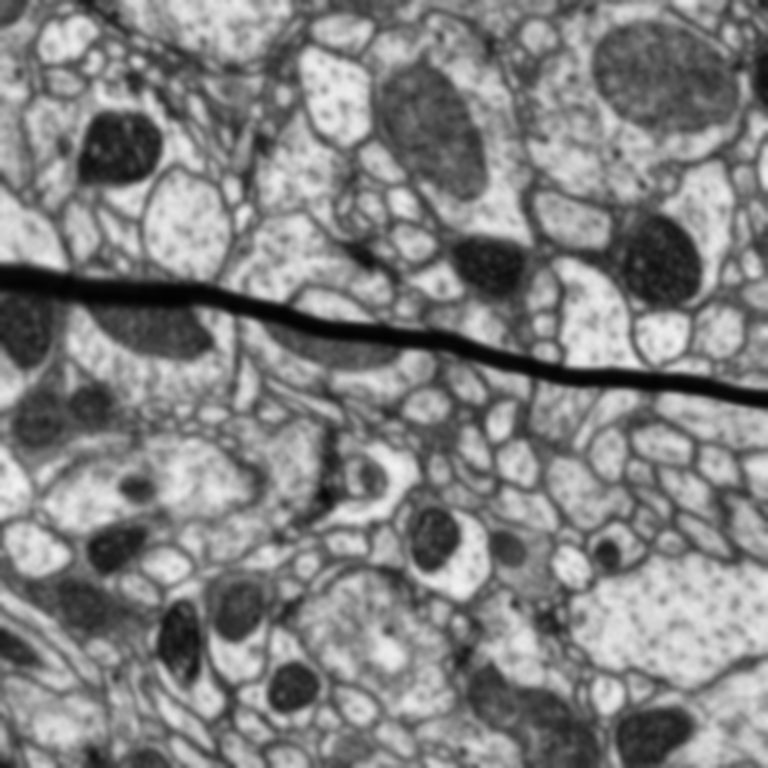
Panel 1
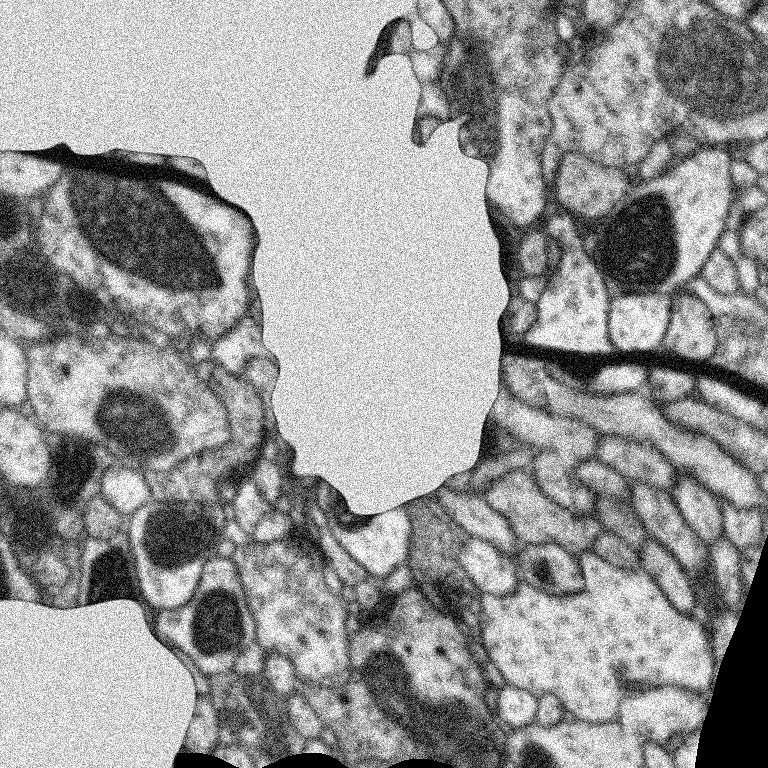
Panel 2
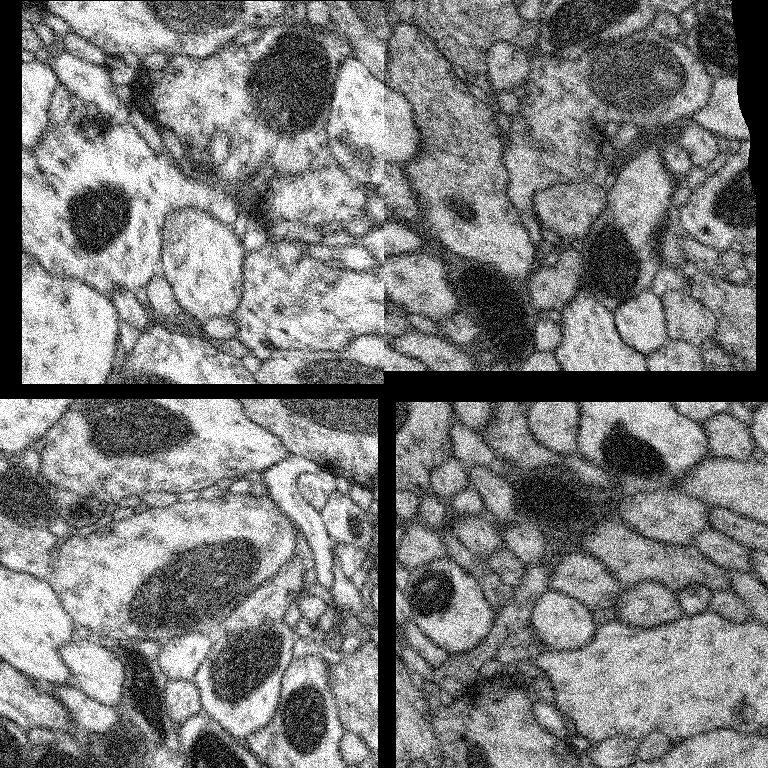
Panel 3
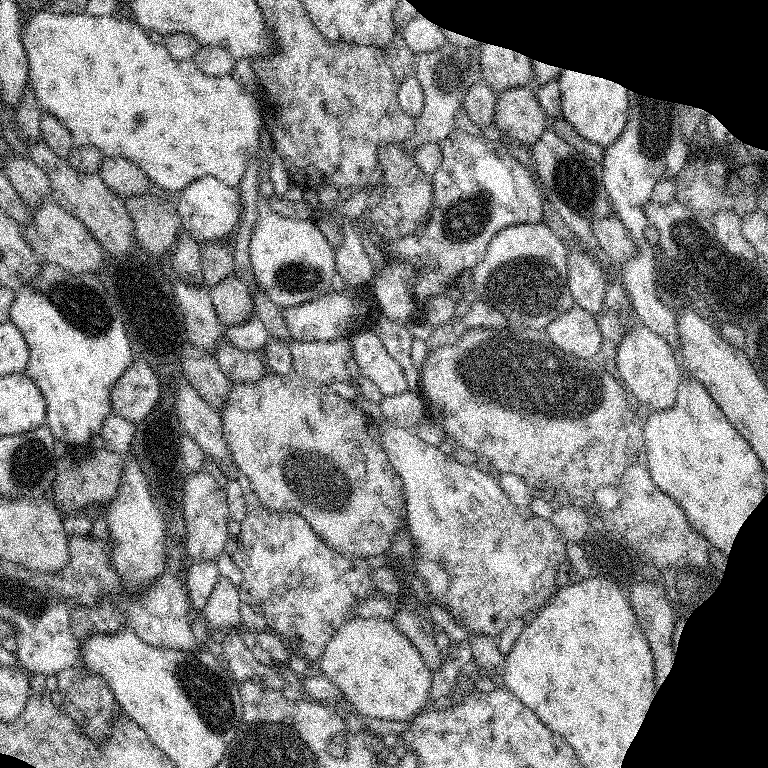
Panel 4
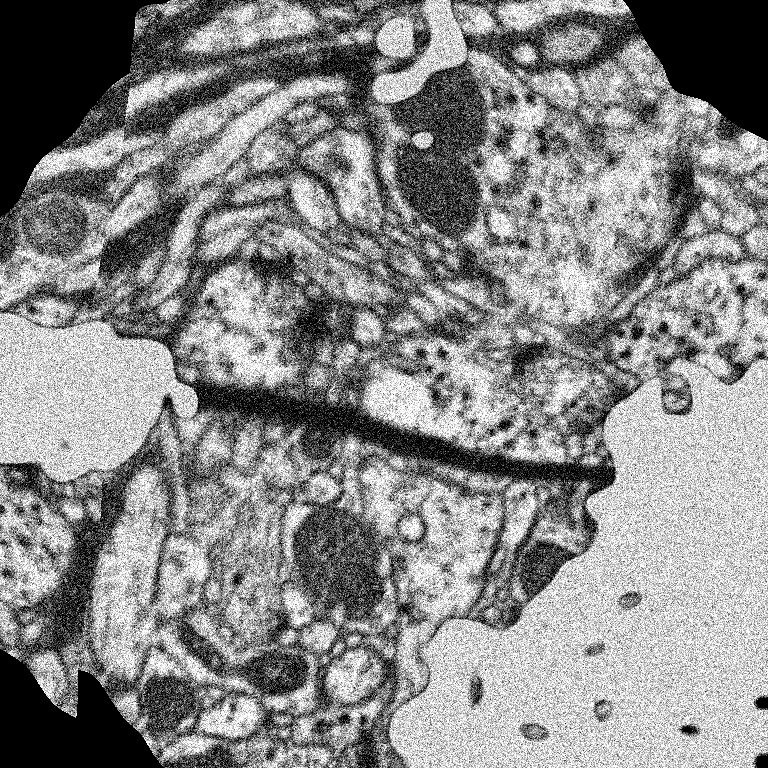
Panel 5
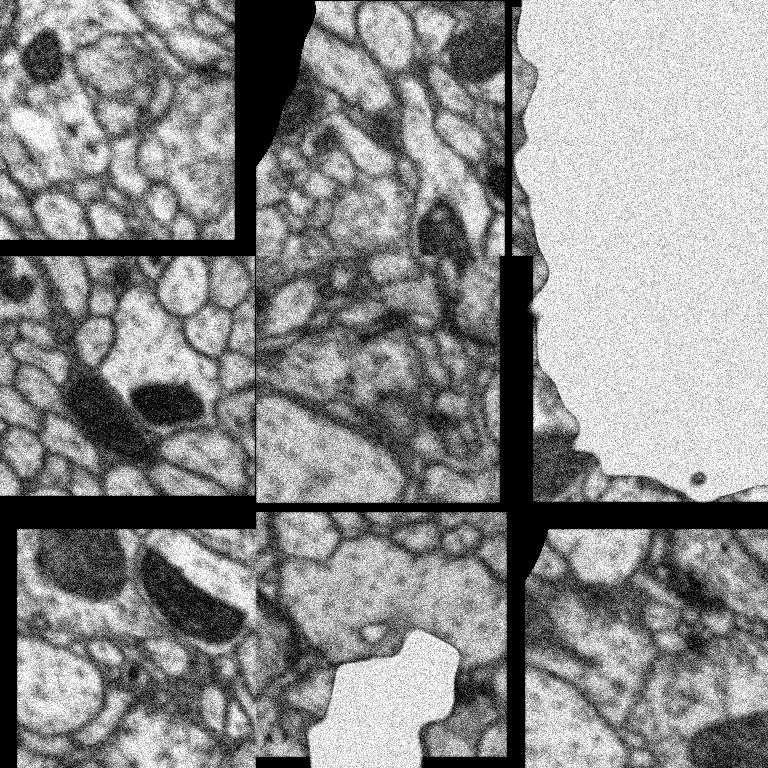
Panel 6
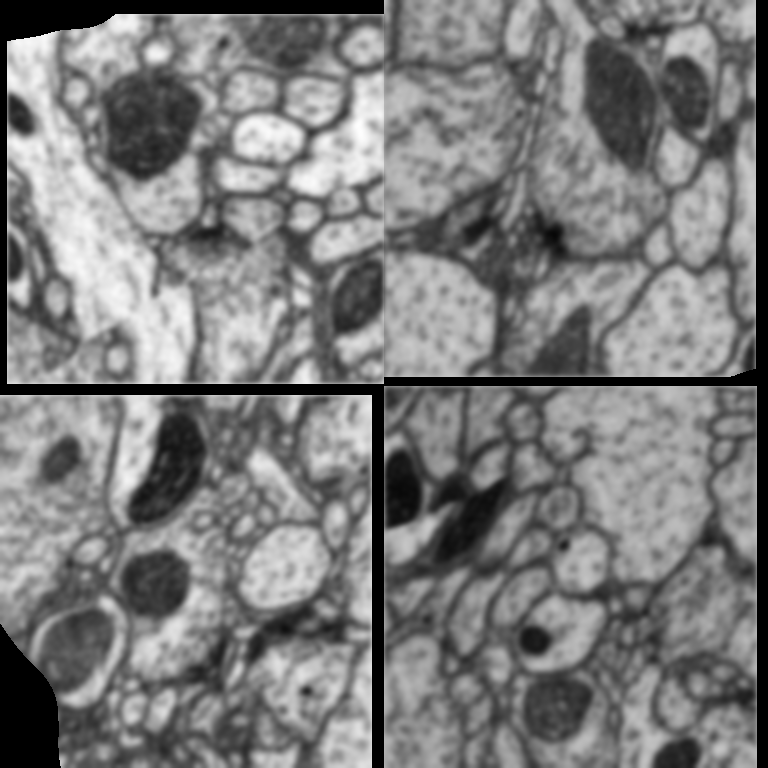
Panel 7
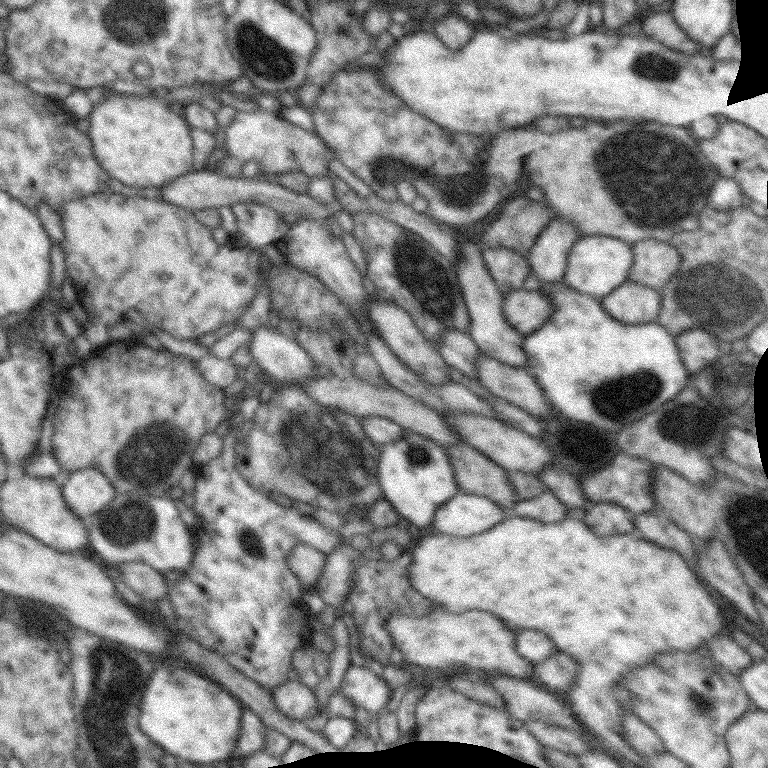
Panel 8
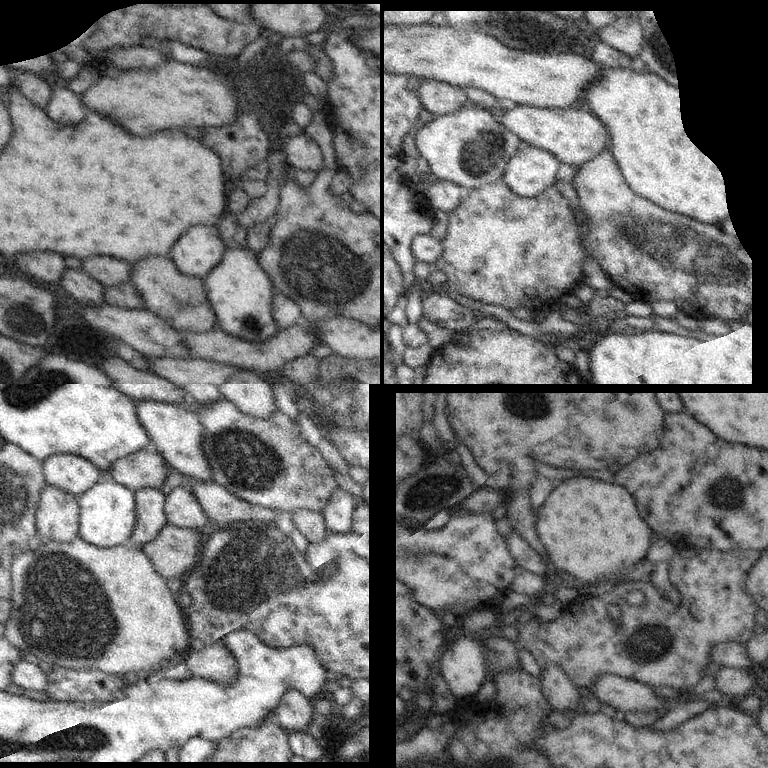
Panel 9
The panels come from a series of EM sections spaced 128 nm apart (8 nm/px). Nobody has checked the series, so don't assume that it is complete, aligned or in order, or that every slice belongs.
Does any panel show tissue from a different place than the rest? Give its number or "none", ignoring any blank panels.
5

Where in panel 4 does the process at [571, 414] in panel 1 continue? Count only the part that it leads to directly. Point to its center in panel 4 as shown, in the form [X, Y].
[133, 394]

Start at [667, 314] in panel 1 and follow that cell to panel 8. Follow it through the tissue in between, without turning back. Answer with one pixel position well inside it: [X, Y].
[599, 264]

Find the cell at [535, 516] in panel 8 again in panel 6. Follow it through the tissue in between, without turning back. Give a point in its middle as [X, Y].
[84, 485]

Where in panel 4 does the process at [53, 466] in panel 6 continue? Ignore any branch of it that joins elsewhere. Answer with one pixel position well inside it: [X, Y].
[217, 262]

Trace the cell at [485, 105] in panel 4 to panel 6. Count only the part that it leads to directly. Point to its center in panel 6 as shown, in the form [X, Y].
[107, 222]

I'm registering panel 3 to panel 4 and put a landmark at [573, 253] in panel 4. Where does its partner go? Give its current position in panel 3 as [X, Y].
[209, 723]

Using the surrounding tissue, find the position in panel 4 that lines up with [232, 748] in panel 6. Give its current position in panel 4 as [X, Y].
[216, 548]

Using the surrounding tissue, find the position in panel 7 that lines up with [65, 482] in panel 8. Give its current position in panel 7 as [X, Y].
[666, 191]

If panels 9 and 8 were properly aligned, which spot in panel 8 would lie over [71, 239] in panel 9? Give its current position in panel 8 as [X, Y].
[577, 548]

